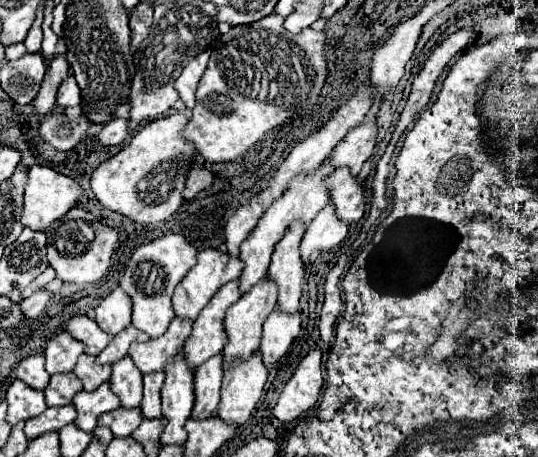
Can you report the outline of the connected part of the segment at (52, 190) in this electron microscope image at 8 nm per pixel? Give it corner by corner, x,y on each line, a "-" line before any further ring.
41,165
29,167
27,175
29,175
29,181
25,187
25,207
21,215
21,223
25,227
33,231
45,231
53,221
61,219
69,209
73,209
79,203
83,189
75,179
61,175
49,167
41,167

